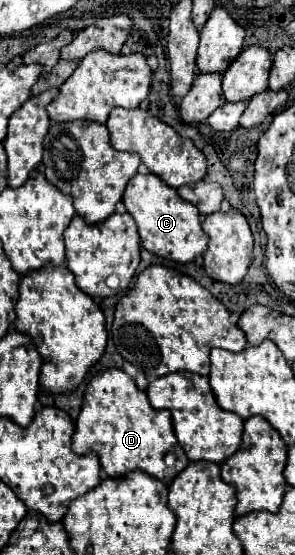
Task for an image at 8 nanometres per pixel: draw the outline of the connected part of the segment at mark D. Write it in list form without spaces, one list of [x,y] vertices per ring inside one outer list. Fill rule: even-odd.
[[[120,368],[102,370],[88,382],[76,420],[76,430],[72,434],[72,450],[78,454],[94,450],[100,456],[102,470],[112,478],[124,476],[130,470],[144,470],[166,484],[170,484],[172,478],[190,462],[178,446],[170,412],[152,408],[146,392],[140,390],[136,380]],[[168,450],[176,452],[178,462],[174,468],[164,464],[164,454]]]

